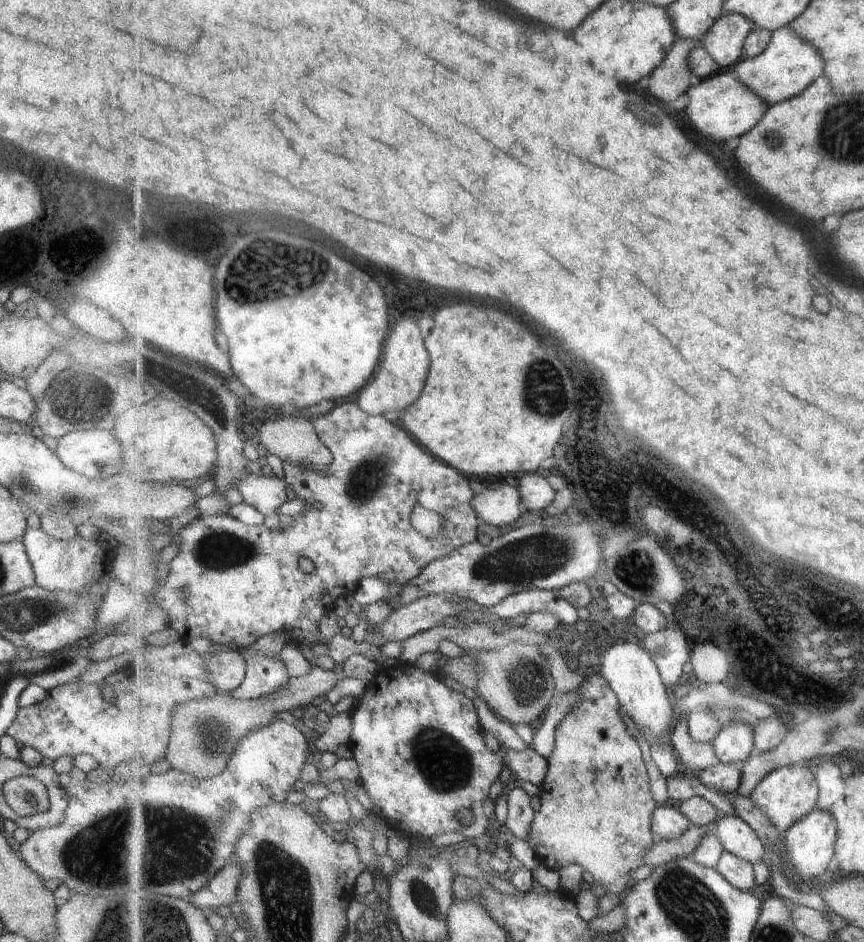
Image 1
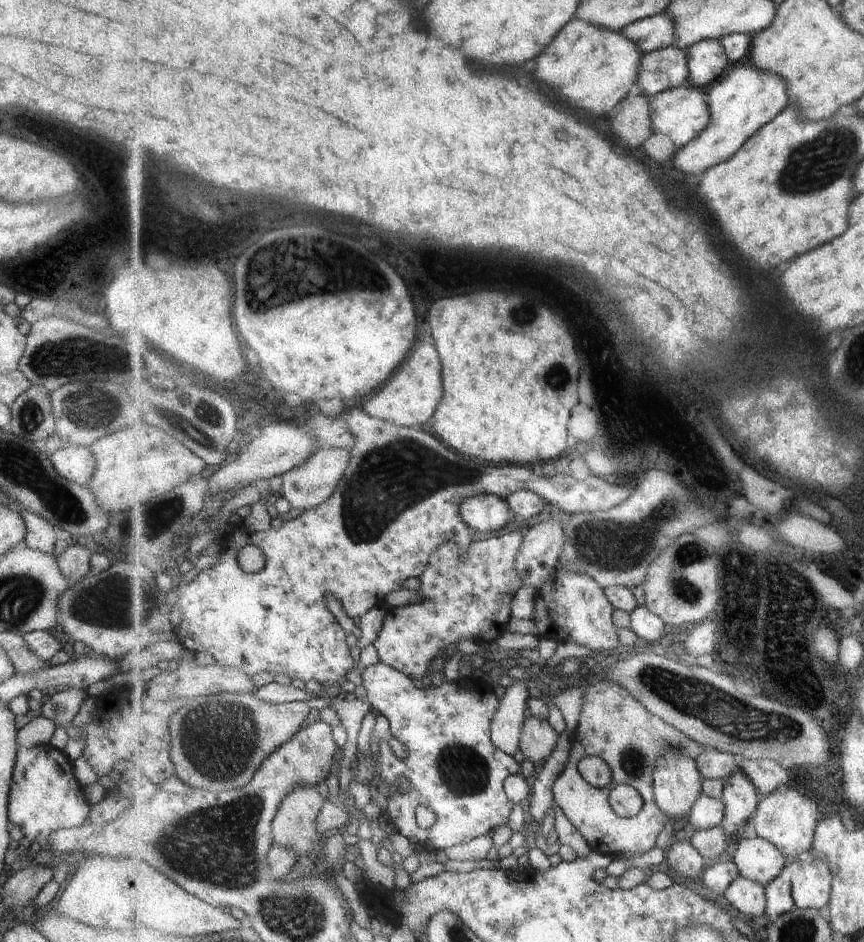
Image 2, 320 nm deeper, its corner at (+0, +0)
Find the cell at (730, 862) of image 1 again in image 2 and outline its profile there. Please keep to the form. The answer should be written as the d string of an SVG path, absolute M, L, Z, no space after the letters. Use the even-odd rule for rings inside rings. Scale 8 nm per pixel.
M743 875L737 877L726 890L723 901L744 920L766 914L768 900L766 887Z

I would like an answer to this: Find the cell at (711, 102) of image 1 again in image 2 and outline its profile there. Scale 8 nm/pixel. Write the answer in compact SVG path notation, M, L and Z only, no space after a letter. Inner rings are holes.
M688 83L686 86L675 87L649 97L654 130L670 136L678 147L685 147L695 140L701 131L705 131L710 123L710 105L706 100L706 94L707 90Z

